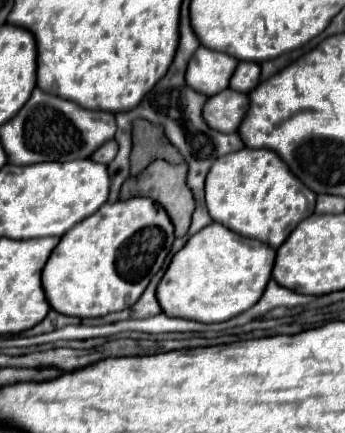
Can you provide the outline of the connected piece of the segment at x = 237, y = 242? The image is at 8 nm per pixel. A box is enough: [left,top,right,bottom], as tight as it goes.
[156,223,276,323]

